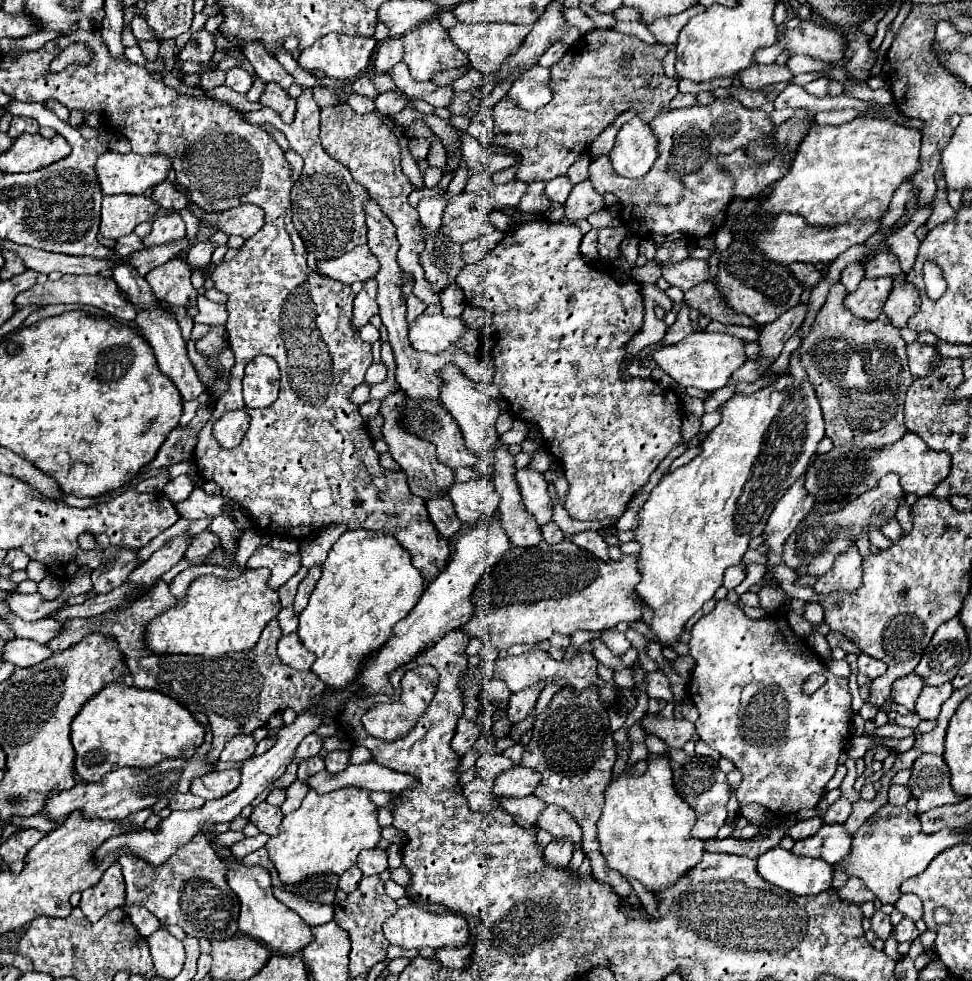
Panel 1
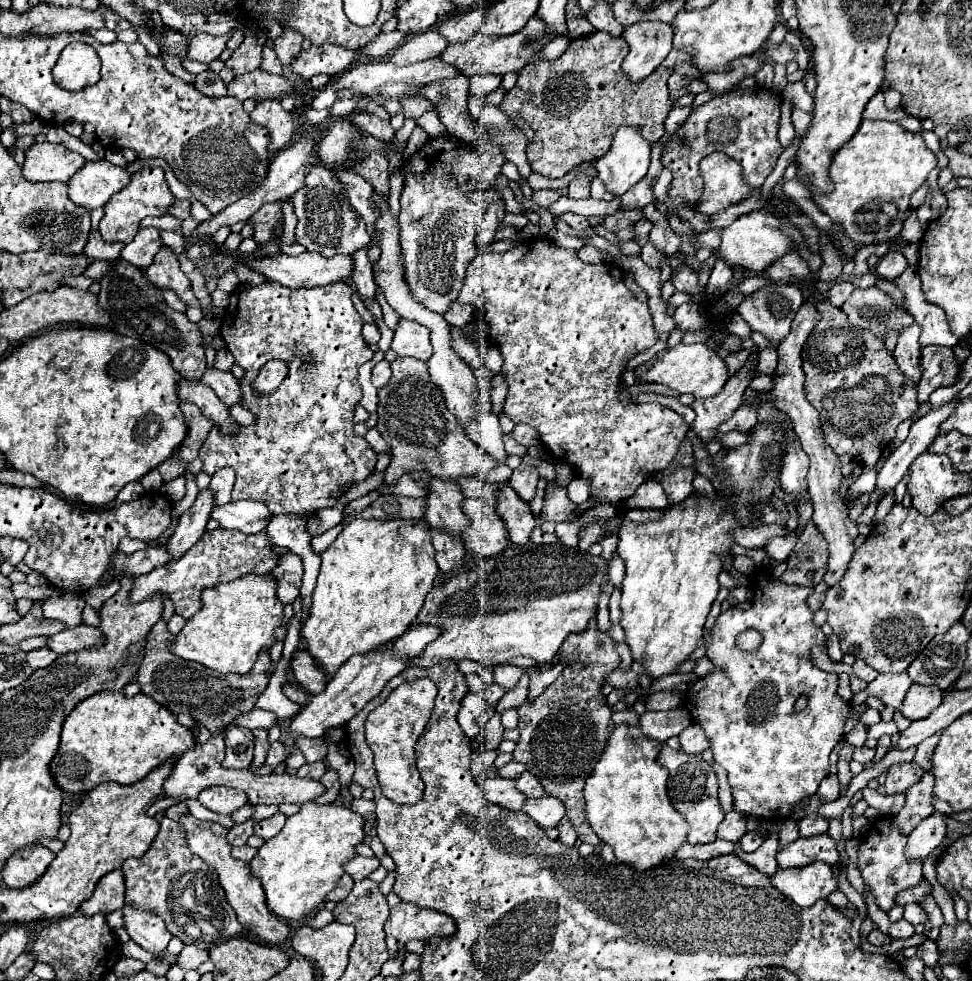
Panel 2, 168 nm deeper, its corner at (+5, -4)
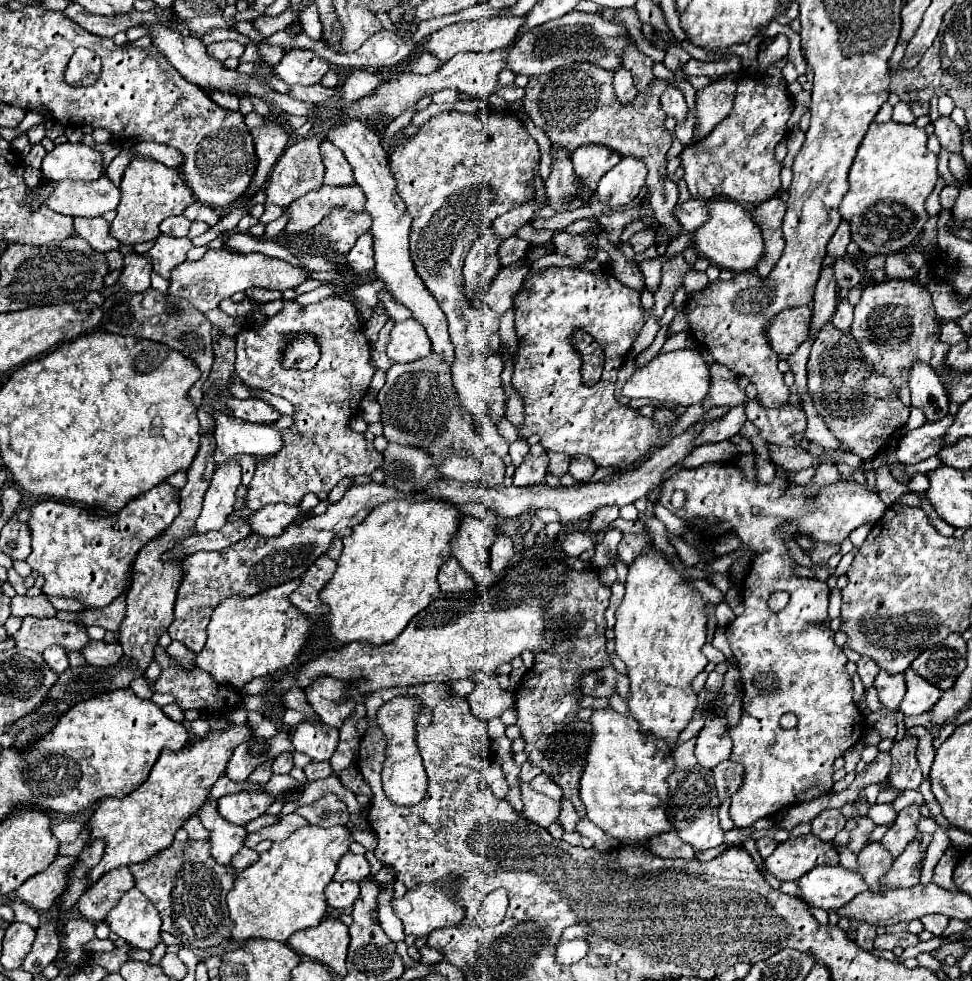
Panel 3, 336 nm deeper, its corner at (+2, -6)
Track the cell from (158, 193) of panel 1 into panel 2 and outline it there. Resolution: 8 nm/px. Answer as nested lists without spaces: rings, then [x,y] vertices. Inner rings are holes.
[[[177,200],[177,202],[169,208],[169,214],[173,214],[175,218],[181,218],[181,220],[189,218],[189,216],[191,216],[191,204],[189,204],[189,200]]]

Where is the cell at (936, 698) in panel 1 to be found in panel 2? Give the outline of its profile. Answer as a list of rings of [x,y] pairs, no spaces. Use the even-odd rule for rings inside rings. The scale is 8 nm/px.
[[[911,684],[907,690],[907,698],[903,700],[901,714],[909,720],[921,720],[927,718],[939,704],[941,704],[943,692],[929,684]]]

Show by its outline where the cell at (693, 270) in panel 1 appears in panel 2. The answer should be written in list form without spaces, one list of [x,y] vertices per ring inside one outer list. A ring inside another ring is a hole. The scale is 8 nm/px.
[[[647,242],[645,248],[641,248],[641,258],[643,258],[643,262],[647,262],[653,268],[659,268],[661,262],[665,260],[665,256],[659,250],[655,250],[655,246],[651,242]]]

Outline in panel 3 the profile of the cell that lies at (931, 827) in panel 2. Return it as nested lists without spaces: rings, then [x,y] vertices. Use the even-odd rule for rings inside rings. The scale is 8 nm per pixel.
[[[918,840],[910,842],[906,850],[894,860],[894,866],[886,874],[884,884],[888,888],[908,888],[920,884],[920,866],[922,866],[922,846]]]

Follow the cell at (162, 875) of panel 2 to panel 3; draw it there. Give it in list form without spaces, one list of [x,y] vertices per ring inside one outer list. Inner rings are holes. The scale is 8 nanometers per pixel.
[[[190,838],[184,842],[174,840],[170,848],[158,852],[150,860],[132,864],[130,872],[136,888],[144,892],[160,912],[162,930],[180,938],[186,948],[204,950],[230,940],[234,922],[226,910],[226,896],[234,886],[234,876],[214,862],[208,842]]]

